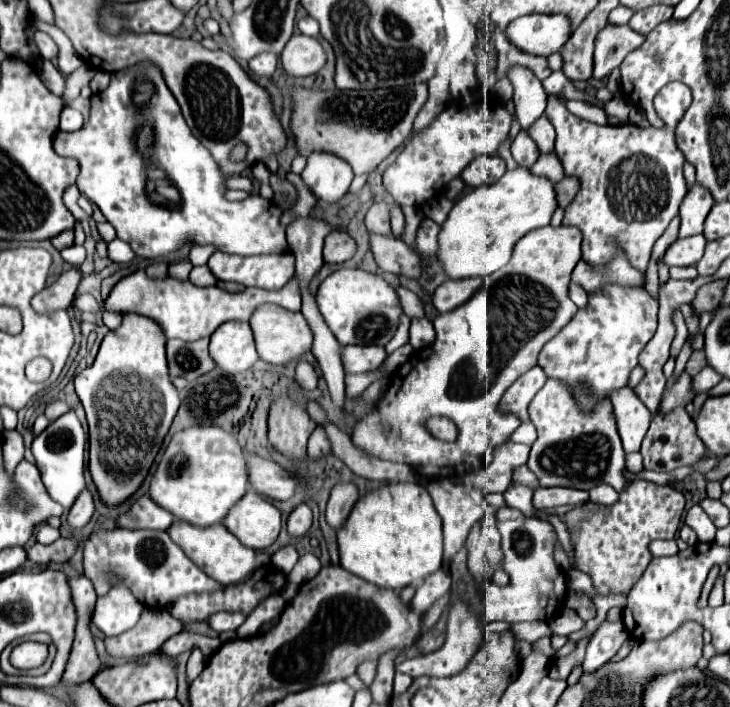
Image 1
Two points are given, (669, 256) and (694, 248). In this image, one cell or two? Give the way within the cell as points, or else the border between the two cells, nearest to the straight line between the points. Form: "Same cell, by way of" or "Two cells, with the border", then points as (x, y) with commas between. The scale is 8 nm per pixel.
Same cell, by way of (683, 259)

